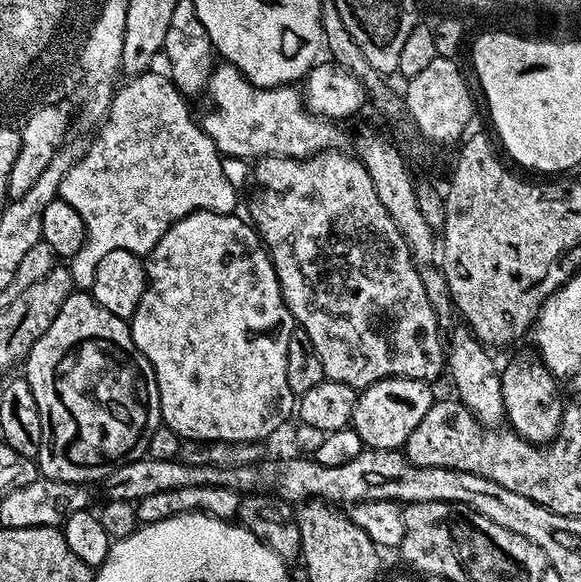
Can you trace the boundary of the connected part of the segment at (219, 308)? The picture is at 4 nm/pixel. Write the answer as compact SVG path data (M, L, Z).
M197 209L196 212L175 221L166 231L166 235L162 235L162 239L158 239L156 246L146 255L148 286L144 288L142 299L130 319L134 343L154 367L160 396L160 420L172 428L180 438L189 441L259 443L263 437L270 436L291 413L293 416L298 405L297 394L292 393L290 383L286 383L286 347L290 347L290 335L294 328L292 312L284 301L274 263L264 248L260 234L243 216L241 217L236 213L211 213L205 209Z

